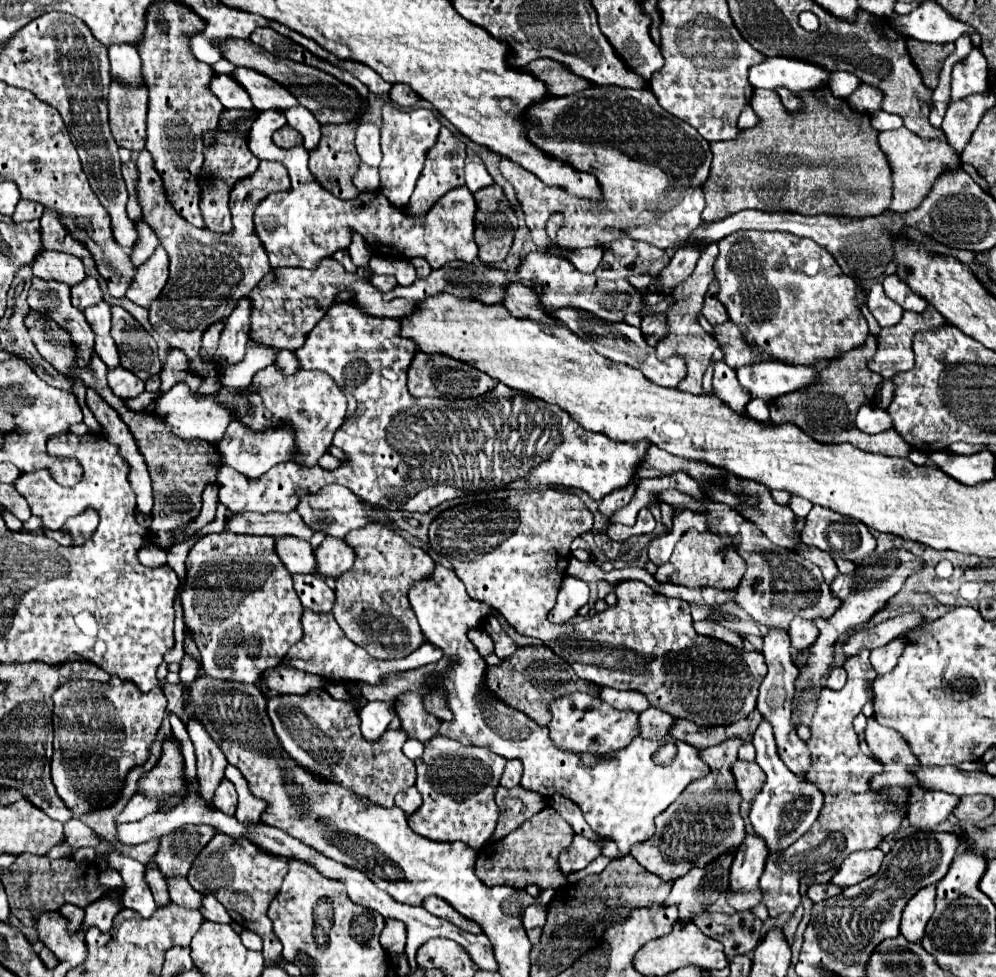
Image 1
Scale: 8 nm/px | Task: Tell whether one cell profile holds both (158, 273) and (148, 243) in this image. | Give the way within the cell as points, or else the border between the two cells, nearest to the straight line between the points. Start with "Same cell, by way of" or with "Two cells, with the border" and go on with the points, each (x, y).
Two cells, with the border (136, 269), (139, 268), (139, 266), (142, 266), (153, 255), (155, 248), (157, 248), (157, 246), (160, 243)

